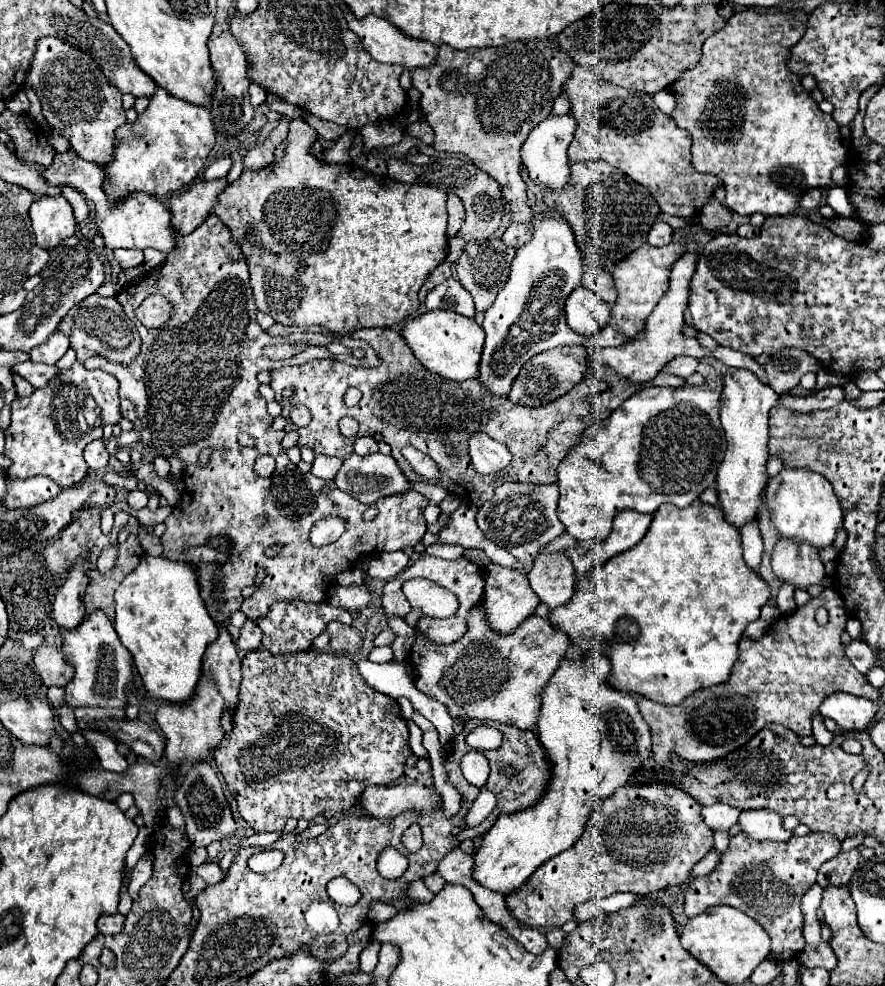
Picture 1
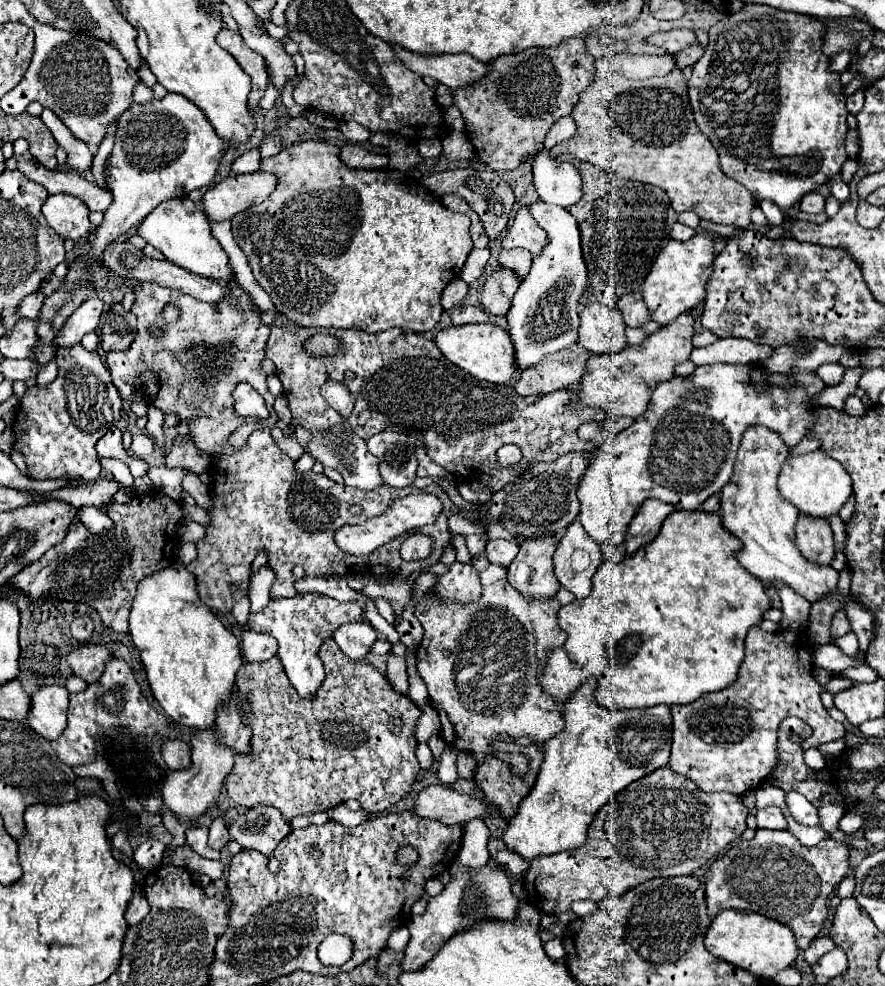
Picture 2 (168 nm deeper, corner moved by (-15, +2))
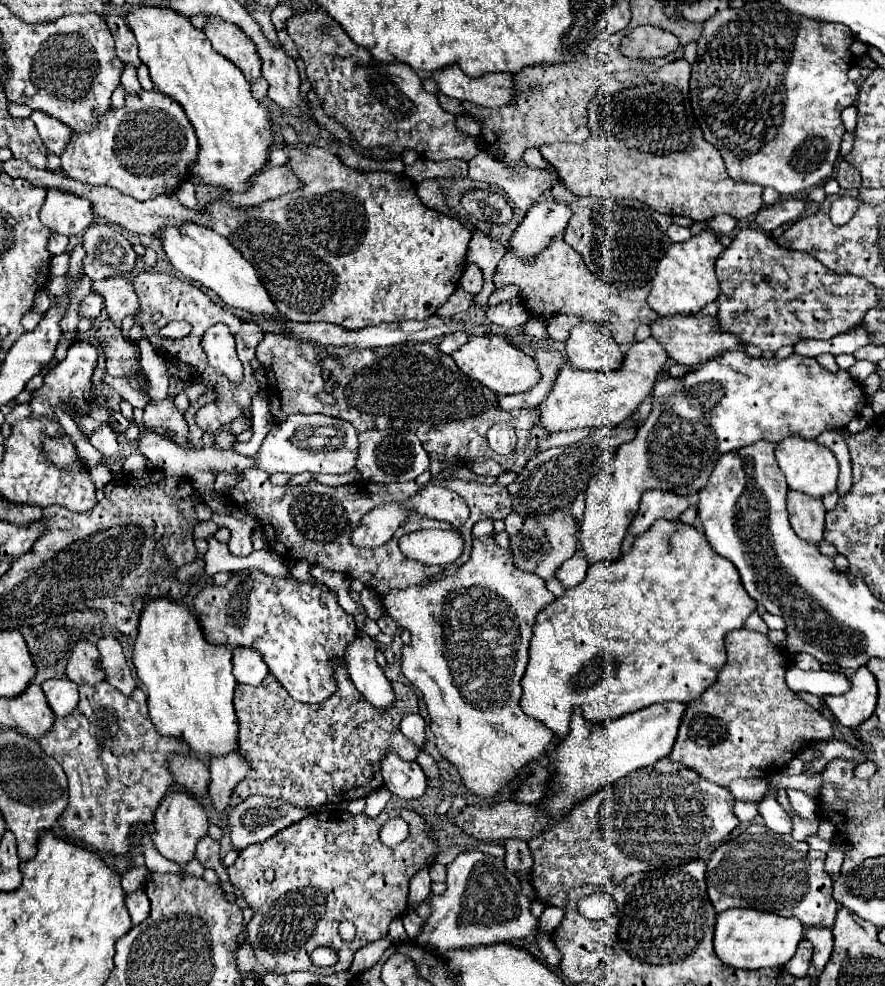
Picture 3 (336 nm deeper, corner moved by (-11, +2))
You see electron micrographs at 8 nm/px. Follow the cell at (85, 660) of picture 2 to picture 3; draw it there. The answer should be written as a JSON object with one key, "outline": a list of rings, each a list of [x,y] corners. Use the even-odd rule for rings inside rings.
{"outline":[[[105,636],[97,642],[97,648],[101,652],[101,666],[107,674],[107,682],[123,694],[131,694],[137,688],[137,682],[131,676],[121,642],[117,638]]]}

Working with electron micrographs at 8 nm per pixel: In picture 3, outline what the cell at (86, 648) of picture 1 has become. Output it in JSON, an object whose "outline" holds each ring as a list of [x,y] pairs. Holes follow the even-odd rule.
{"outline":[[[101,682],[93,687],[79,686],[79,696],[79,706],[65,718],[65,724],[55,724],[55,728],[39,740],[43,752],[53,756],[69,778],[69,808],[63,810],[57,822],[63,828],[65,840],[81,840],[87,848],[93,848],[97,852],[123,856],[133,848],[133,842],[129,840],[133,824],[137,820],[153,816],[163,796],[175,788],[175,778],[169,772],[169,756],[187,756],[189,748],[183,742],[179,744],[179,740],[163,738],[155,730],[147,712],[147,696],[143,692],[125,696],[117,688]]]}

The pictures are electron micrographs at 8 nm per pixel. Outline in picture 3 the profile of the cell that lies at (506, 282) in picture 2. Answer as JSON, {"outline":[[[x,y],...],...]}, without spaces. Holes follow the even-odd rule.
{"outline":[[[519,297],[512,299],[511,301],[503,302],[495,308],[489,308],[487,306],[487,318],[505,328],[505,330],[511,330],[511,328],[519,328],[527,322],[527,314],[525,314],[525,306]]]}

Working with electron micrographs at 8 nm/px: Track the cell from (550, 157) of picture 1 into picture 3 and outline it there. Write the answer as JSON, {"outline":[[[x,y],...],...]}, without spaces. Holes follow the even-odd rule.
{"outline":[[[553,198],[533,204],[519,228],[513,232],[509,248],[525,262],[533,260],[539,252],[543,252],[543,248],[551,244],[551,240],[555,240],[555,236],[561,236],[565,232],[569,218],[571,208],[555,202]]]}

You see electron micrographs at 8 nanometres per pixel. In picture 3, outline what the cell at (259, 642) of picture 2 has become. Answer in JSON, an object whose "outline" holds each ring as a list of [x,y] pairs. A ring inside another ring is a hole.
{"outline":[[[253,648],[233,650],[233,676],[239,684],[259,686],[267,674],[269,674],[269,668],[259,656],[259,652],[253,652]]]}

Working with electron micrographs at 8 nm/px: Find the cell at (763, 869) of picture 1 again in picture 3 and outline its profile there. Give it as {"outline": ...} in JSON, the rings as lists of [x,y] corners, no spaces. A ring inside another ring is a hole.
{"outline":[[[753,822],[739,836],[723,842],[707,862],[707,894],[717,912],[727,908],[755,908],[781,916],[795,916],[805,928],[831,928],[837,904],[831,896],[831,876],[823,870],[825,852],[809,848],[791,836],[771,832],[765,824]]]}

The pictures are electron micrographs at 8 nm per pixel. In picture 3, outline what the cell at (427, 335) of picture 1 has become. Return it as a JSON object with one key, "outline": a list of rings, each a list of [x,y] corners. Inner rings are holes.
{"outline":[[[495,334],[493,336],[485,336],[485,338],[481,338],[481,336],[469,338],[469,342],[461,350],[457,350],[453,354],[453,360],[455,360],[455,364],[467,376],[471,376],[473,380],[481,382],[489,390],[497,392],[497,396],[501,396],[501,394],[527,392],[541,378],[539,376],[539,370],[535,366],[535,360],[529,354],[525,354],[523,350],[511,346],[507,340],[503,340],[503,338],[495,336]]]}

